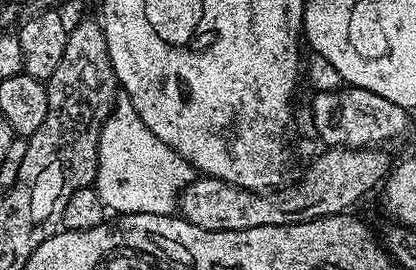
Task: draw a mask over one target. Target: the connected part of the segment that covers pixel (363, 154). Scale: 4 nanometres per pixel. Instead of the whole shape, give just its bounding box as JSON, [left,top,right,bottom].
[179,147,391,231]

